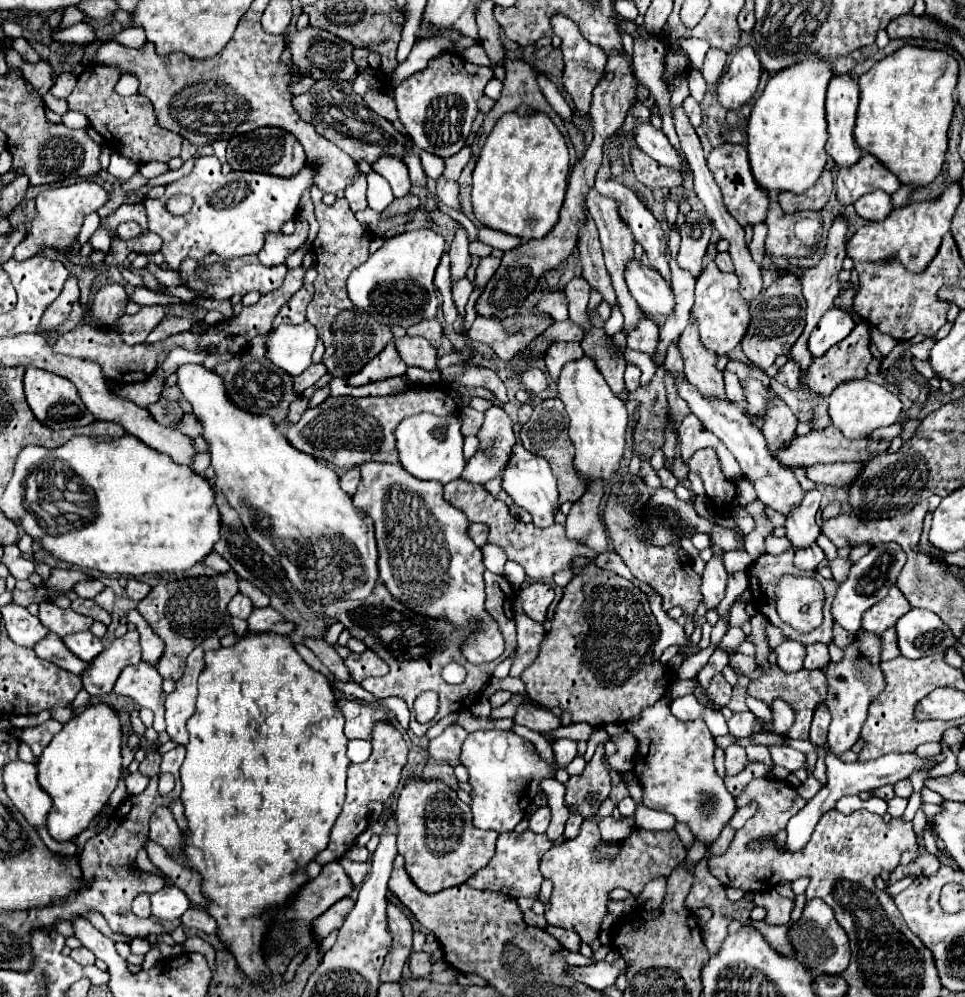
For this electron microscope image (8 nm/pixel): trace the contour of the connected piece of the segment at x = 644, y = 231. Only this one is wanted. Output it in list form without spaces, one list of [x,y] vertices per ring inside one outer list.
[[[598,178],[596,188],[604,196],[610,196],[618,202],[618,212],[620,212],[622,220],[634,232],[634,240],[642,244],[648,264],[652,268],[656,268],[662,274],[662,278],[670,284],[670,268],[668,268],[668,260],[666,260],[668,240],[662,230],[662,224],[638,200],[638,196],[624,184],[620,184],[616,180],[600,180]]]

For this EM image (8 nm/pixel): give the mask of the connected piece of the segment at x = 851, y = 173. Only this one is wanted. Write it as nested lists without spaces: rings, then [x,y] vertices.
[[[862,154],[858,164],[850,168],[838,168],[836,172],[836,198],[844,206],[854,204],[868,192],[884,190],[894,194],[898,188],[898,178],[892,172],[886,172],[886,168],[882,168],[882,164],[878,164],[878,160],[868,154]]]

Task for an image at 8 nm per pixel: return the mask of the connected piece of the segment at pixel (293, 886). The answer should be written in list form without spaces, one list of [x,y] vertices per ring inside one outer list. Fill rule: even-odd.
[[[262,632],[262,634],[248,634],[240,638],[230,648],[220,648],[216,652],[206,652],[206,670],[198,678],[198,704],[194,716],[188,720],[186,726],[190,734],[190,742],[186,746],[186,760],[180,768],[180,780],[182,780],[182,794],[180,800],[184,804],[184,816],[188,822],[188,832],[184,834],[182,854],[188,860],[188,864],[200,872],[202,876],[202,894],[208,898],[206,912],[216,920],[216,936],[226,946],[232,956],[238,958],[238,968],[242,968],[244,976],[254,980],[264,980],[270,976],[266,972],[266,962],[262,960],[262,936],[266,936],[266,924],[270,920],[264,920],[264,916],[270,916],[272,912],[280,912],[290,904],[290,900],[298,894],[298,888],[310,880],[306,876],[306,866],[314,860],[318,852],[322,852],[328,846],[330,830],[342,810],[344,792],[346,792],[346,768],[350,764],[346,756],[348,738],[344,736],[344,716],[336,706],[334,692],[330,688],[330,682],[320,672],[312,670],[300,654],[294,650],[292,642],[280,634],[274,632]]]

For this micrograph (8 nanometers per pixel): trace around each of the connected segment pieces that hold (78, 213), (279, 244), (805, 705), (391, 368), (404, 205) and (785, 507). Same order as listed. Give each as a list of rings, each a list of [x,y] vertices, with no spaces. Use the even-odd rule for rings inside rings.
[[[79,180],[76,183],[62,187],[48,187],[42,190],[36,198],[36,218],[32,220],[32,226],[30,226],[30,234],[24,238],[24,242],[20,242],[16,246],[16,252],[14,252],[14,258],[16,260],[28,260],[36,254],[40,254],[40,250],[44,246],[56,250],[58,254],[66,254],[72,244],[76,242],[78,234],[80,234],[80,228],[82,228],[82,222],[84,222],[84,216],[90,214],[90,212],[96,212],[100,206],[104,206],[108,202],[108,192],[90,180]]]
[[[296,220],[296,230],[292,236],[286,236],[282,232],[270,232],[266,236],[266,244],[262,252],[258,252],[258,258],[264,266],[276,266],[284,264],[288,254],[292,254],[298,246],[302,246],[308,238],[308,222],[306,220]]]
[[[758,612],[754,618],[752,618],[752,632],[746,636],[748,642],[752,642],[756,646],[756,668],[762,668],[762,676],[752,680],[748,684],[748,692],[762,700],[764,704],[772,704],[776,698],[782,698],[786,702],[790,702],[790,706],[794,708],[794,714],[796,714],[796,720],[790,728],[790,732],[786,732],[788,738],[800,738],[800,740],[808,740],[808,730],[810,730],[810,722],[812,722],[812,714],[816,710],[816,706],[820,702],[826,700],[826,692],[828,692],[828,682],[826,682],[826,676],[822,670],[806,670],[802,669],[794,673],[786,673],[780,670],[776,664],[770,664],[766,658],[770,653],[768,650],[768,644],[766,644],[766,636],[764,636],[764,628],[768,624],[768,620]]]
[[[388,344],[374,360],[370,360],[370,364],[366,364],[362,368],[362,372],[350,376],[348,382],[352,386],[362,386],[362,384],[368,384],[368,382],[386,380],[386,378],[392,378],[392,376],[402,376],[402,374],[406,374],[406,370],[408,370],[408,366],[398,356],[398,350],[394,348],[394,344]]]
[[[406,194],[402,198],[396,198],[380,216],[396,216],[396,214],[410,214],[414,210],[418,210],[420,206],[420,198],[416,194]]]
[[[672,374],[672,378],[678,388],[680,398],[686,400],[690,412],[694,416],[698,416],[702,426],[706,430],[710,430],[712,434],[716,434],[726,444],[726,448],[736,456],[736,460],[740,462],[742,474],[754,482],[754,488],[758,492],[758,500],[762,500],[768,508],[788,516],[794,510],[794,504],[798,500],[802,500],[804,490],[798,484],[798,480],[794,478],[794,472],[770,456],[770,452],[766,450],[766,440],[764,440],[762,432],[742,412],[742,404],[734,404],[734,402],[720,398],[720,396],[704,396],[686,378],[678,378],[674,374]]]

